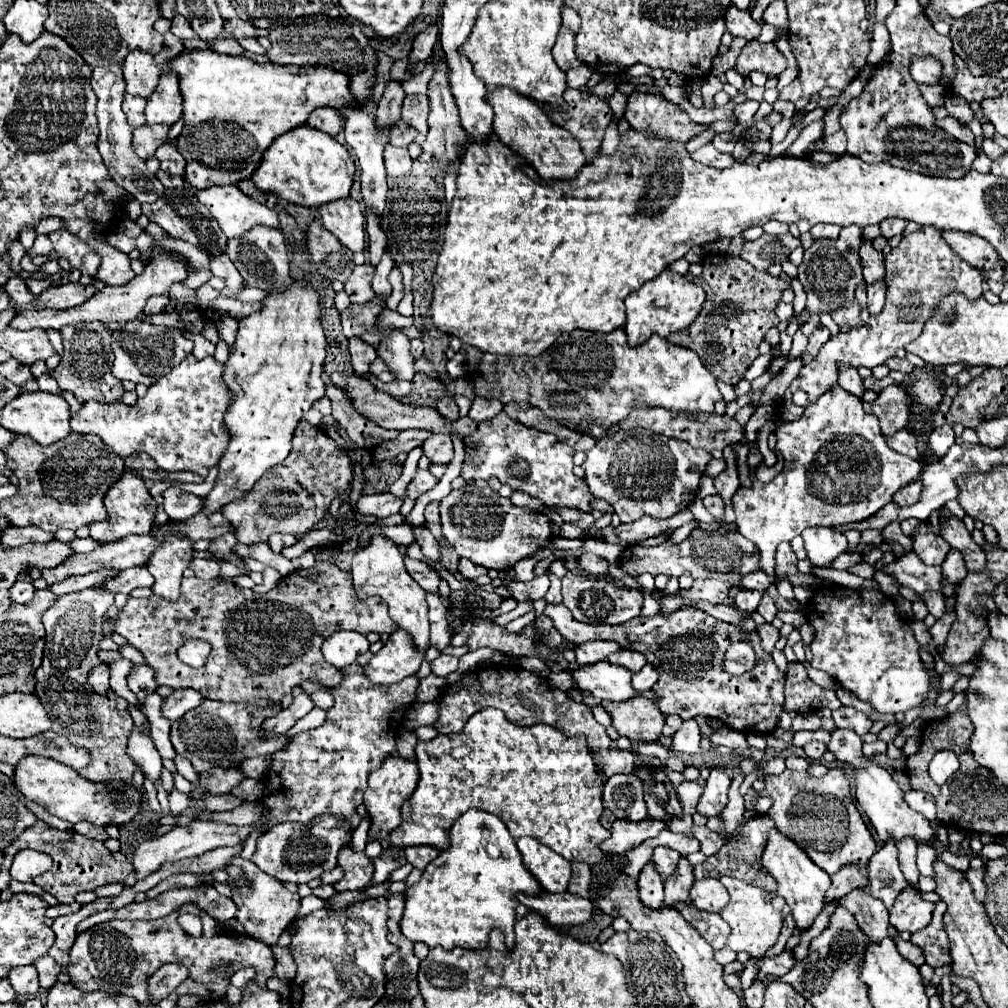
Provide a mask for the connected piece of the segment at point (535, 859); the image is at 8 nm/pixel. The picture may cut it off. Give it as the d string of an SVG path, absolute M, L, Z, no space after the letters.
M520 837L516 839L516 845L522 853L526 869L534 875L534 879L540 883L544 891L548 893L566 891L572 875L568 859L564 859L556 851L550 851L550 847L540 843L536 837Z

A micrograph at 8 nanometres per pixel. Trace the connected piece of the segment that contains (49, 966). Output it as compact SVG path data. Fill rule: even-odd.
M44 955L34 961L34 967L38 969L38 975L40 975L40 987L50 989L56 983L56 977L60 973L60 965L50 955Z

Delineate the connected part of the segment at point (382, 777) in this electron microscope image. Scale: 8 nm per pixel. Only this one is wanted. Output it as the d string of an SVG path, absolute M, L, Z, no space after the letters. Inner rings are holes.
M390 757L386 759L386 763L382 763L382 767L374 773L368 775L368 789L364 793L364 805L370 817L370 839L384 839L392 829L396 829L402 823L400 817L400 807L406 799L410 799L410 795L414 793L418 783L418 765L414 761L402 759L402 757Z

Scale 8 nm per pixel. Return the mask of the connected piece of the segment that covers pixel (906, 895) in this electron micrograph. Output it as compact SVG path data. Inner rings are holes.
M908 887L904 893L898 895L898 899L888 911L890 911L892 927L896 927L898 931L914 933L930 923L934 903L920 899L920 893L914 887Z

